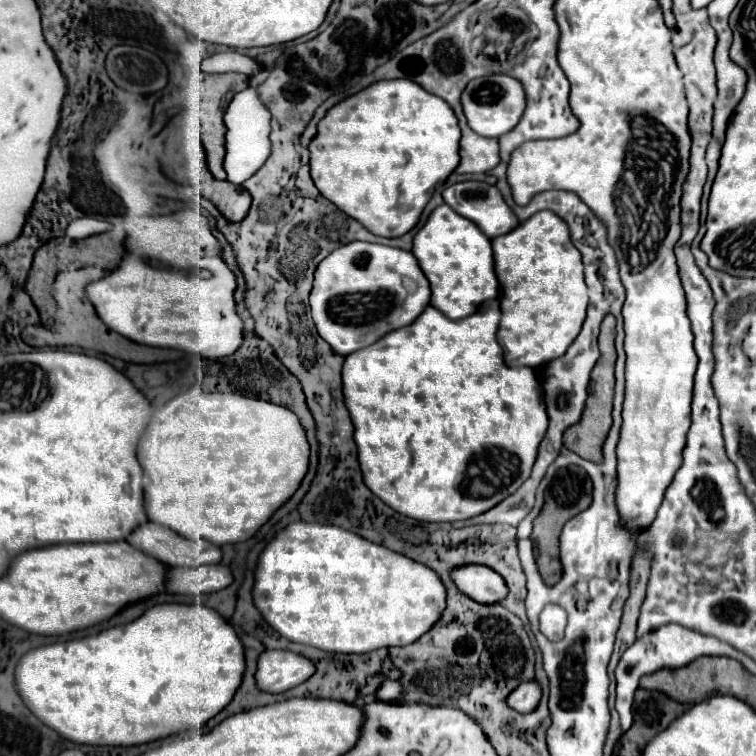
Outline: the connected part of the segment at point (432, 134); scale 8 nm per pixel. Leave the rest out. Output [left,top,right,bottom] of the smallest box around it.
[309,79,459,237]

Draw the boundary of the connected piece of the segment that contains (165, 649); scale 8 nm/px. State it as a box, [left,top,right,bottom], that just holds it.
[15,603,245,745]

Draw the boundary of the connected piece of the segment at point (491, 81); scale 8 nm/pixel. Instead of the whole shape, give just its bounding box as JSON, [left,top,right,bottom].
[461,75,525,137]

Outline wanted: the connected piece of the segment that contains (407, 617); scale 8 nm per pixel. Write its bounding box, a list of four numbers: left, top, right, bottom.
[251,521,445,653]

